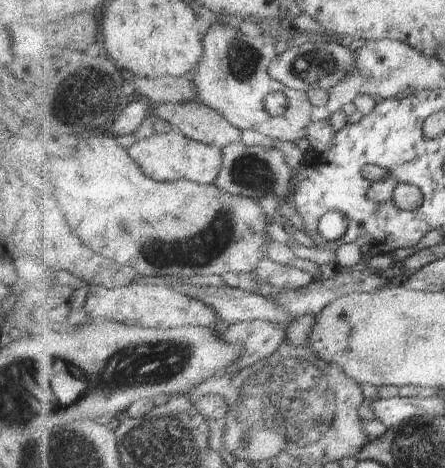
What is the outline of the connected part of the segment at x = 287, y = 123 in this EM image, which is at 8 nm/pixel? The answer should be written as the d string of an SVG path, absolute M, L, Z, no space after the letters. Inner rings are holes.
M216 23L208 33L204 33L206 41L204 41L205 55L201 59L200 66L192 73L186 75L194 84L194 91L197 93L197 99L209 105L211 108L217 109L231 124L238 129L252 129L260 132L266 137L282 140L285 142L298 141L300 137L307 137L309 123L314 122L312 117L313 105L310 103L306 92L293 90L280 80L274 79L270 75L269 67L272 65L276 54L276 42L278 37L270 37L270 35L248 36L240 33L236 27L230 25L222 25ZM280 91L287 98L286 111L281 116L273 117L266 111L264 107L264 97L268 93Z

